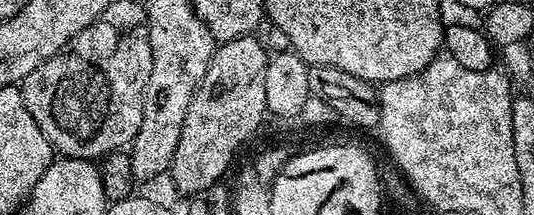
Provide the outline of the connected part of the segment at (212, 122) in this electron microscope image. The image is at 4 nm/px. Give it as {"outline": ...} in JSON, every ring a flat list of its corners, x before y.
{"outline":[[254,35,240,36,238,39,224,41,213,53,207,74,201,79,196,94,188,106,187,117,183,120,183,134,179,146,175,146,171,177,173,184,181,192,205,194,205,191,228,170,237,156,237,151,244,146,245,140,253,136,253,131,260,126,267,116,265,98,265,73,269,64,269,54,264,43]]}

